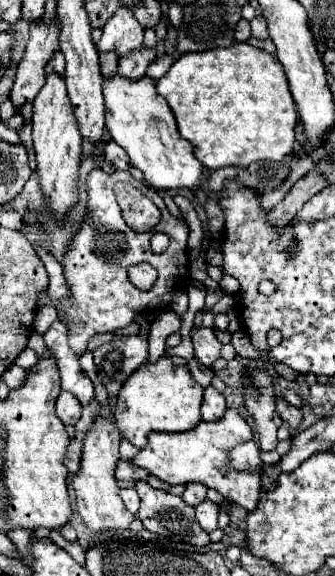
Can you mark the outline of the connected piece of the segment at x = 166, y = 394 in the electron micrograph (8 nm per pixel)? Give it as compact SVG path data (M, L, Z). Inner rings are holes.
M162 355L154 363L142 363L122 385L116 405L114 405L114 419L124 439L128 439L132 445L142 449L146 445L148 433L152 431L188 431L194 429L202 417L200 417L200 405L202 405L202 387L194 381L192 373L184 365L176 365L172 357Z

